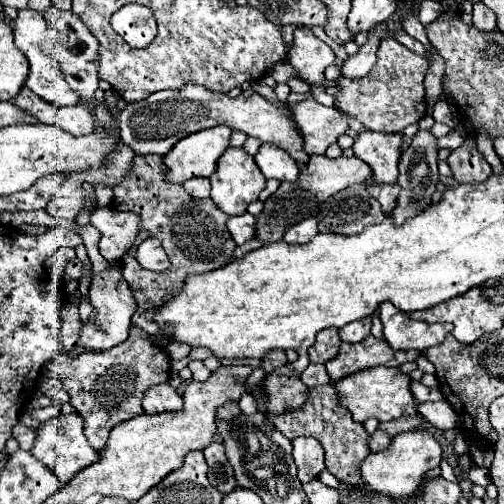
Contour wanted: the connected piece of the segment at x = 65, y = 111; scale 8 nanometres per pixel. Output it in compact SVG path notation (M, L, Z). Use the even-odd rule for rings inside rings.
M81 104L59 108L57 126L75 136L85 136L95 130L95 116Z

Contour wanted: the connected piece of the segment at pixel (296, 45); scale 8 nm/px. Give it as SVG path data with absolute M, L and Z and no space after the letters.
M299 26L293 32L293 46L289 50L289 62L297 68L299 76L307 84L321 84L323 86L323 72L329 64L333 64L335 54L333 50L319 40L311 28Z

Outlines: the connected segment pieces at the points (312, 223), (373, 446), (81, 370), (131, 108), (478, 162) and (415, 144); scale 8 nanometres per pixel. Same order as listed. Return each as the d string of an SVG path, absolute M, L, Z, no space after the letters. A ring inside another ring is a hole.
M311 216L311 218L295 224L291 230L287 230L287 234L283 236L283 240L289 242L289 244L305 244L305 242L309 242L317 232L319 232L319 230L317 230L317 220Z
M375 430L371 436L369 436L369 450L371 452L379 452L379 450L385 450L385 446L391 442L391 436L389 434L383 434L383 430Z
M131 326L129 338L111 350L89 351L79 356L63 354L57 362L59 378L69 394L71 406L83 416L85 420L85 436L95 450L105 446L105 440L111 428L119 422L131 420L143 414L143 394L153 384L161 384L169 380L171 374L171 358L169 354L153 342L153 338L141 330L139 326ZM111 366L125 366L125 368L111 368Z
M195 84L183 86L181 90L155 92L143 102L127 104L127 108L119 114L119 136L121 142L127 142L127 146L131 146L139 156L165 156L171 146L177 144L181 138L205 128L213 128L217 124L225 124L231 130L241 130L247 136L259 138L261 142L275 142L283 150L287 150L297 162L309 162L309 156L303 150L303 136L299 134L299 128L291 118L287 102L277 108L273 102L259 94L253 94L249 98L229 98L223 92L213 92Z
M465 140L459 148L455 148L447 164L453 172L453 178L459 184L471 184L471 182L483 182L491 174L491 168L483 160L483 156L477 152L477 144L473 140Z
M419 130L413 138L411 138L411 146L403 152L401 160L399 160L399 186L401 186L401 194L397 198L397 208L391 212L391 216L395 218L395 224L405 222L407 218L413 218L413 214L417 214L419 210L425 210L431 204L431 194L435 192L435 184L437 184L437 138L431 134L431 130Z

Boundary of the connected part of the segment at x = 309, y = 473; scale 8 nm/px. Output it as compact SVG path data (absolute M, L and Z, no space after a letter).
M295 438L293 440L293 460L299 468L299 480L311 482L319 476L321 470L325 470L325 456L323 448L315 438Z

